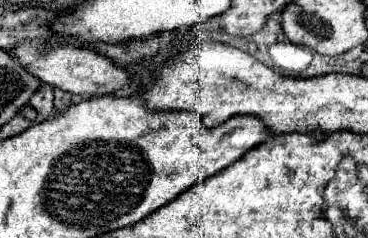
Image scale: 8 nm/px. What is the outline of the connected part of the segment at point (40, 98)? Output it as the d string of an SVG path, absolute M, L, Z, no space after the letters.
M42 85L42 87L32 95L30 105L46 119L46 117L52 115L52 109L54 109L52 99L54 99L54 95L52 95L52 91L50 91L50 85Z

